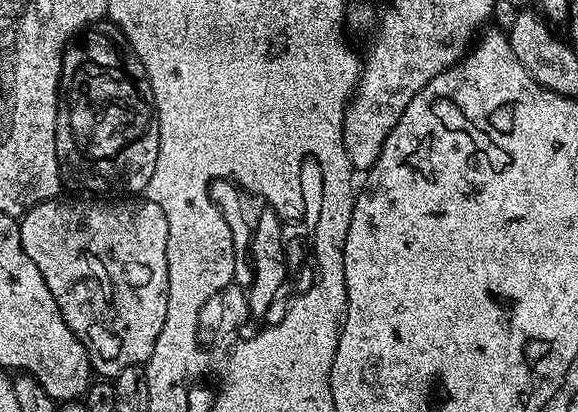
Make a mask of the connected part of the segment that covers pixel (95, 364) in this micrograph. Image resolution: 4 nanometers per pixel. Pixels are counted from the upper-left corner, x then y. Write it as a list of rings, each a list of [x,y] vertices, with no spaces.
[[[60,196],[51,198],[48,202],[42,202],[28,210],[18,219],[21,232],[21,244],[28,254],[29,260],[37,264],[41,276],[45,276],[45,284],[49,284],[49,292],[53,292],[53,300],[57,300],[57,308],[61,308],[61,316],[65,316],[65,324],[81,340],[85,352],[91,361],[91,369],[96,375],[107,380],[114,380],[118,374],[125,372],[130,366],[143,366],[151,358],[153,344],[157,344],[157,336],[161,336],[161,328],[165,324],[167,285],[169,284],[169,272],[166,264],[166,241],[169,237],[169,224],[165,220],[165,212],[157,208],[146,196],[127,196],[124,202],[82,202],[79,198],[66,198]]]

